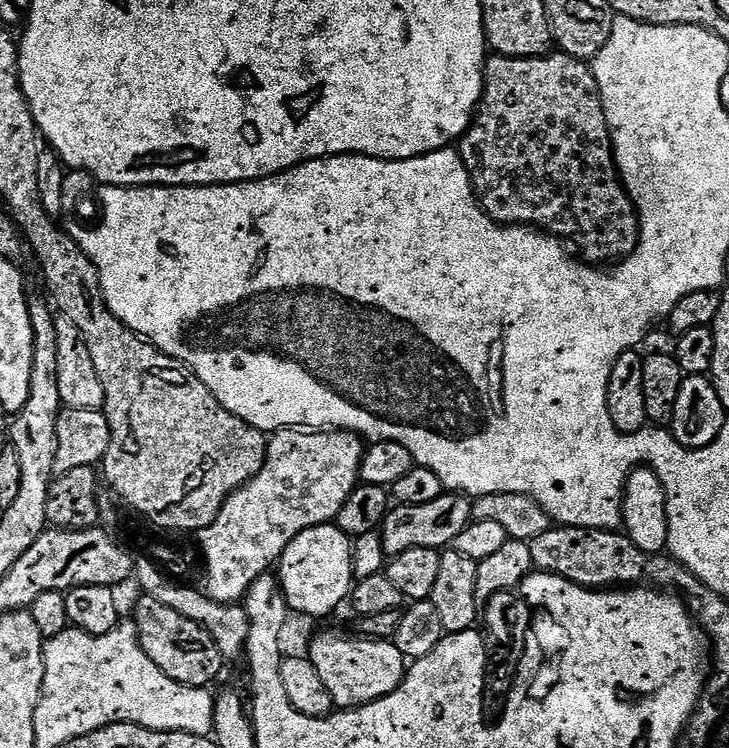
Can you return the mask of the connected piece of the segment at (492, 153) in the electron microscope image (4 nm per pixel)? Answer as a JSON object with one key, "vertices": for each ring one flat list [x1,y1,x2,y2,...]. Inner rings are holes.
{"vertices":[[493,55,484,66,484,94,480,98,480,106,476,109,472,124,467,132,458,141,458,151,462,162,472,178,472,186,478,197,480,207,492,217,493,220,504,226,535,226,540,230,556,230,552,228,576,228,580,236,585,236,590,243,596,244,592,252,598,259,604,260,607,256,623,258,634,249,640,234,638,213,632,203,632,197,624,191,624,185,618,179,616,167,616,153,614,151,614,136,606,122,606,114,600,97,600,87,594,78,591,67,575,56,561,55,560,76,550,69,531,68,531,63,522,60,513,60,511,56]]}

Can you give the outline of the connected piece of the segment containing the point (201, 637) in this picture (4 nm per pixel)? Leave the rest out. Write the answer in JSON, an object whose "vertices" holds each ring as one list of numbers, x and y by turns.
{"vertices":[[145,595,139,597,136,604,136,629,140,635,142,650,146,650,146,658,162,670,174,682,182,682,186,686,208,688,220,676,220,671,226,667,224,656,218,650,214,638,201,624,187,620,178,610,170,610,170,606,162,606,158,598]]}

